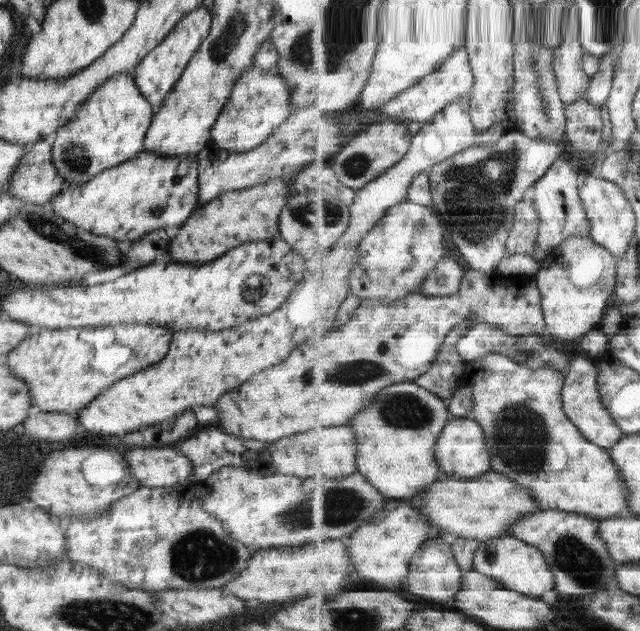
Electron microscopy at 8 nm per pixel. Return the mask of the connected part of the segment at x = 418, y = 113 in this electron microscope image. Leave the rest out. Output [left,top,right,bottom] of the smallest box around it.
[378,46,476,124]

